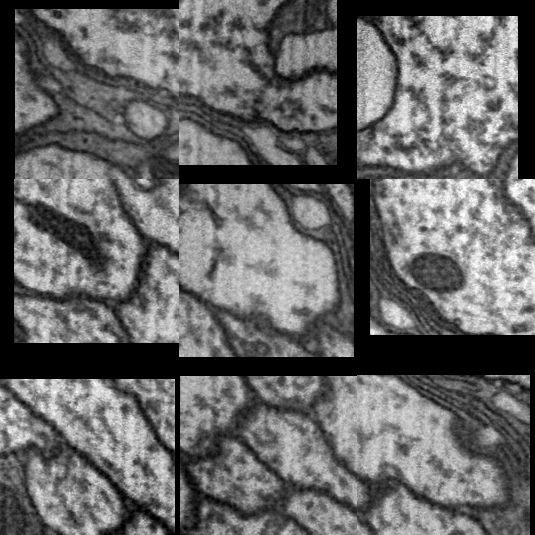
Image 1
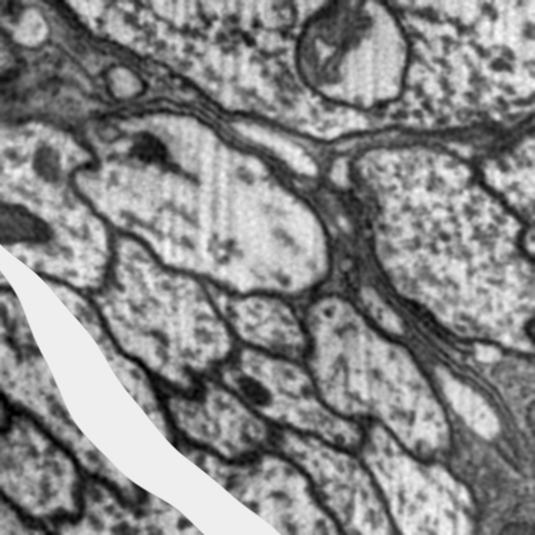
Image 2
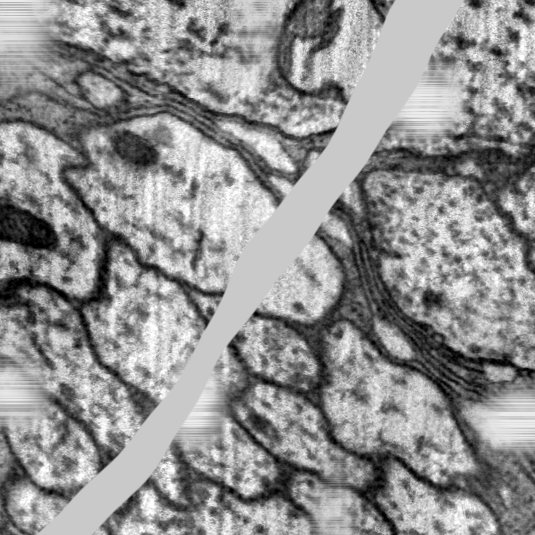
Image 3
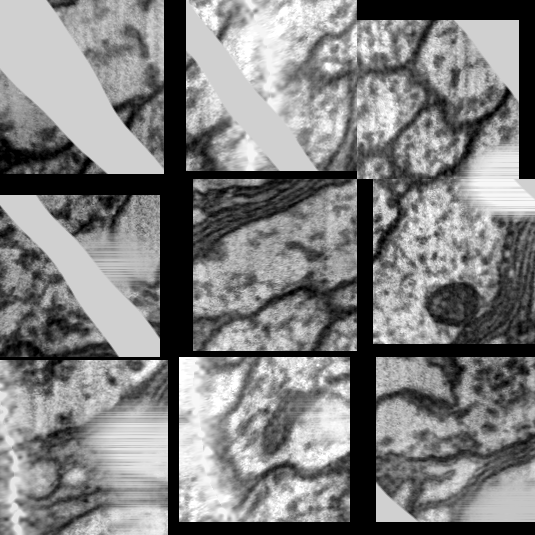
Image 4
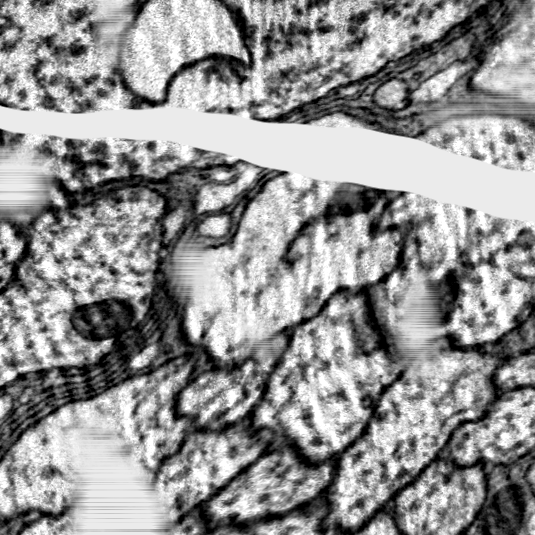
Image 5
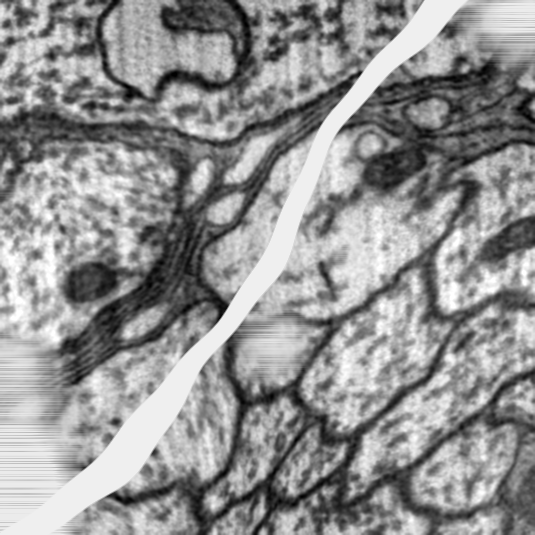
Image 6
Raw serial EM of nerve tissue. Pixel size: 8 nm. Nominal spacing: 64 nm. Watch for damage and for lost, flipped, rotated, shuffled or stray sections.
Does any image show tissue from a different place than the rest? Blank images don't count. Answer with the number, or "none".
none

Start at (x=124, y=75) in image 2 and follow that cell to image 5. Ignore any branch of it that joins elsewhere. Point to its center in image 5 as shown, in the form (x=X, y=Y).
(x=391, y=96)

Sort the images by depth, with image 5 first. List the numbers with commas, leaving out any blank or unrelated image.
5, 4, 1, 6, 3, 2

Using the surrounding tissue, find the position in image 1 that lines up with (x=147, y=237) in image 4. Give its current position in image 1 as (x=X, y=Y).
(x=363, y=76)

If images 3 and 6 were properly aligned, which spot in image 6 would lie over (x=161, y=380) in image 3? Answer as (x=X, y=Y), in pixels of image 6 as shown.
(x=363, y=400)

